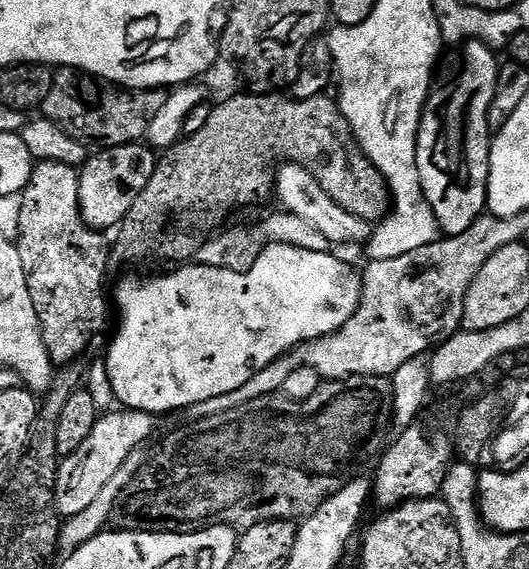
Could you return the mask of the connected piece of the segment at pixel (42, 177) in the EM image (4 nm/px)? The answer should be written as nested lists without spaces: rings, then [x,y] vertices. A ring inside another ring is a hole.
[[[44,161],[35,166],[30,184],[22,192],[22,204],[20,205],[20,233],[16,240],[16,246],[20,253],[20,261],[24,265],[24,273],[28,281],[28,293],[32,293],[32,305],[36,305],[36,313],[40,321],[42,330],[42,340],[48,349],[50,359],[55,365],[69,365],[81,360],[82,354],[90,347],[90,342],[94,339],[94,334],[102,330],[106,325],[106,271],[110,267],[111,244],[106,243],[107,236],[101,231],[93,231],[90,226],[82,220],[80,213],[80,185],[78,184],[79,168],[60,165],[60,161]]]

